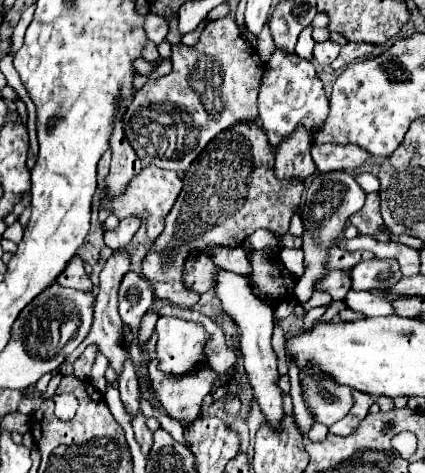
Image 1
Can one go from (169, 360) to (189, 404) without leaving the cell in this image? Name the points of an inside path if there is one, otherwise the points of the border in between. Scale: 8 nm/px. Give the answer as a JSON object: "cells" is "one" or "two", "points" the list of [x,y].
{"cells":"two","points":[[155,358],[157,359],[157,368],[162,373],[165,373],[165,376],[172,376],[176,379],[183,379],[185,376],[194,375],[202,366]]}

